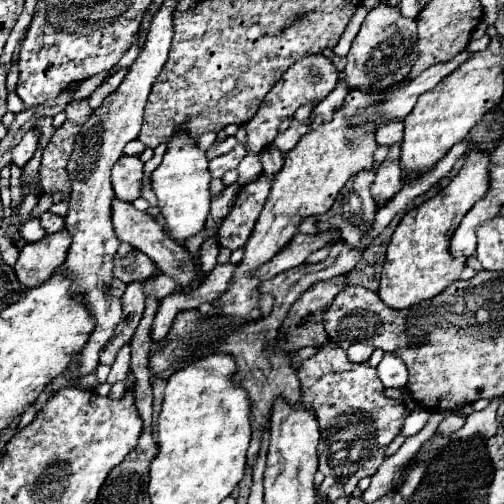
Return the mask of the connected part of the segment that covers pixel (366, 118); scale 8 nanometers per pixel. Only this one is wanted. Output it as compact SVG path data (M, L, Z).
M460 52L460 56L454 56L450 60L450 64L434 64L432 68L424 70L418 78L410 80L408 84L404 84L402 88L390 90L384 96L384 104L380 108L368 108L356 116L352 116L352 120L348 122L348 126L362 126L366 122L374 122L374 124L382 124L388 120L404 120L408 116L408 112L412 112L416 100L420 94L432 90L442 78L446 78L452 70L456 70L464 60L468 60L468 52Z

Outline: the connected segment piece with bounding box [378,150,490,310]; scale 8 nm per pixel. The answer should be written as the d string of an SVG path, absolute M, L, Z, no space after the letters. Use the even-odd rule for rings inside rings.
M472 150L464 156L466 164L460 170L456 178L434 198L428 202L412 208L406 212L406 216L396 226L392 240L388 244L384 270L380 276L380 290L378 296L382 302L390 308L402 310L410 308L412 304L418 304L422 300L434 298L440 294L446 286L458 280L462 268L466 266L464 260L456 260L450 256L448 244L452 238L452 232L458 228L460 220L466 216L466 212L484 196L488 190L488 160L490 156L486 152Z

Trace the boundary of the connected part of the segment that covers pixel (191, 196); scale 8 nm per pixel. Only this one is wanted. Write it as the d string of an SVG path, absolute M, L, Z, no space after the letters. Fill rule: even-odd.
M176 132L170 142L168 150L164 154L162 164L152 172L152 190L158 196L158 206L162 210L162 216L166 218L166 232L172 240L184 242L186 238L198 234L204 228L206 216L210 212L210 172L208 172L208 158L206 152L200 152L196 148L198 140L192 138L188 132Z

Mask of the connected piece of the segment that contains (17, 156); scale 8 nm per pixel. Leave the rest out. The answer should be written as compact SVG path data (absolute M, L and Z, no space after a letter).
M28 130L24 134L22 142L12 148L12 164L16 164L18 168L24 168L26 162L34 156L36 146L38 146L38 132L36 130Z

